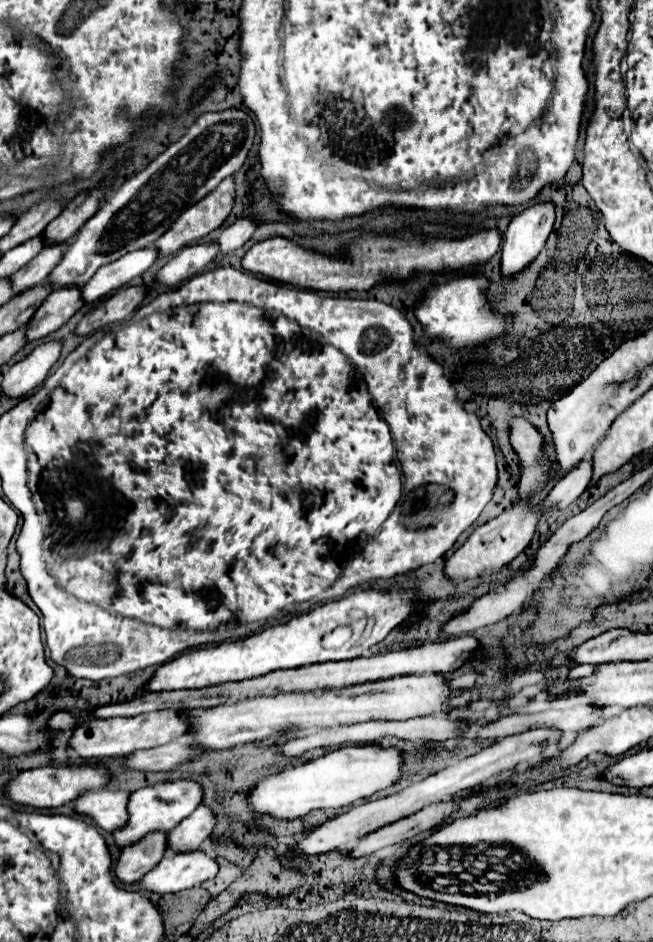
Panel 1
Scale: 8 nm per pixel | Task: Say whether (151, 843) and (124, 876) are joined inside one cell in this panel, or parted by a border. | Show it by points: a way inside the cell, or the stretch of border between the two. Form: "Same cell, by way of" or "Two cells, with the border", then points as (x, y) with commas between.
Same cell, by way of (137, 852)

